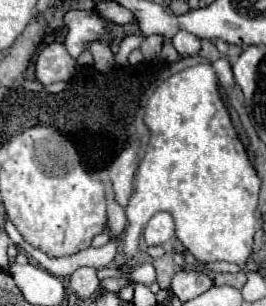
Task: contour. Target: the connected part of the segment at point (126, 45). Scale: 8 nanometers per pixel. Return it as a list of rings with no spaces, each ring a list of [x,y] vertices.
[[[127,34],[127,36],[123,36],[121,44],[119,44],[119,62],[127,64],[129,52],[135,50],[135,48],[139,48],[143,40],[145,40],[145,36],[141,36],[141,34]]]

